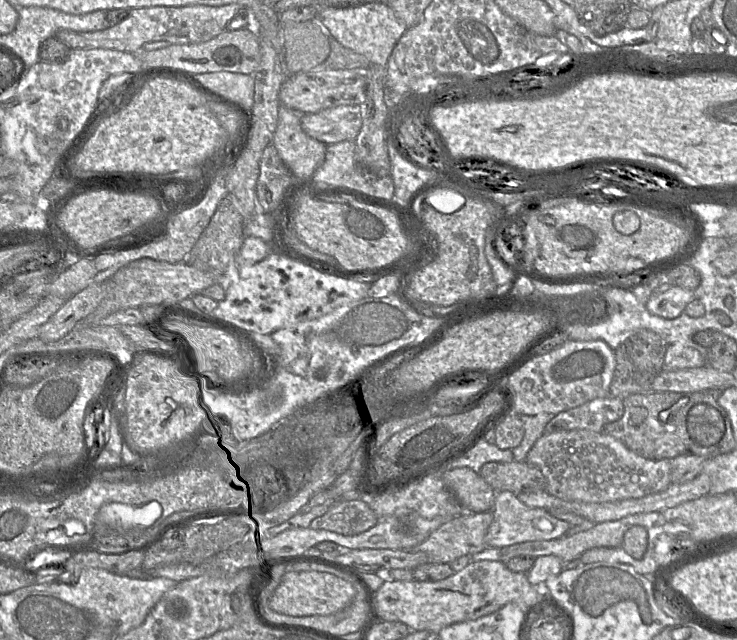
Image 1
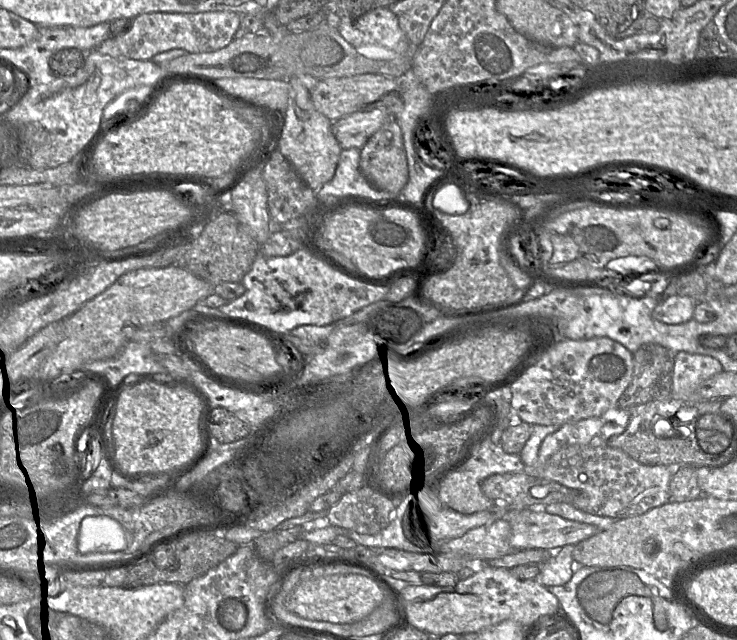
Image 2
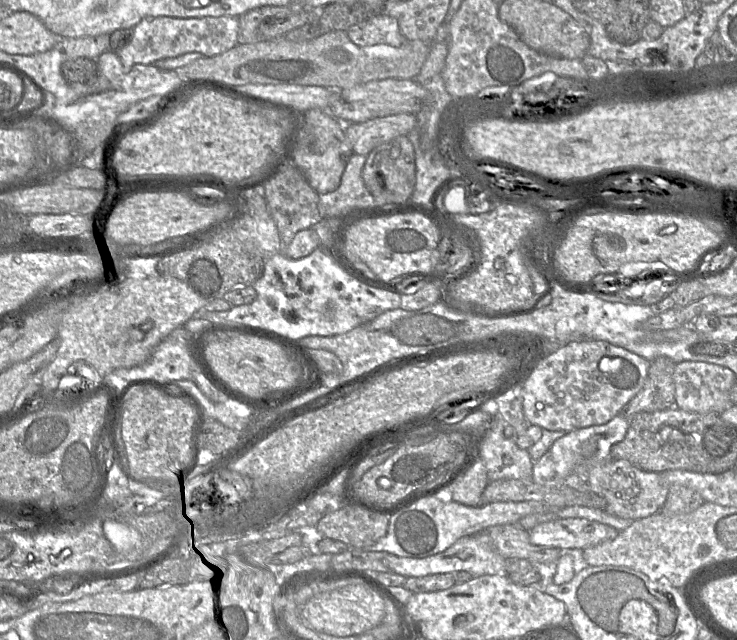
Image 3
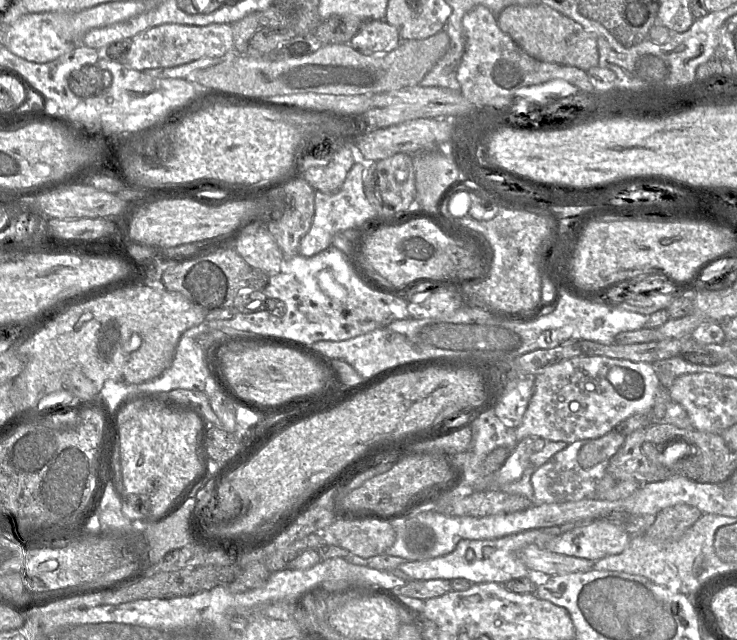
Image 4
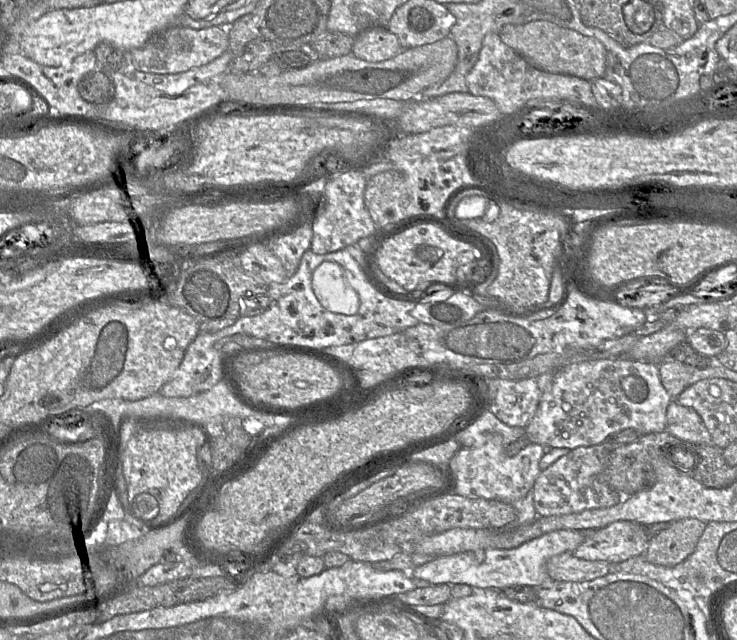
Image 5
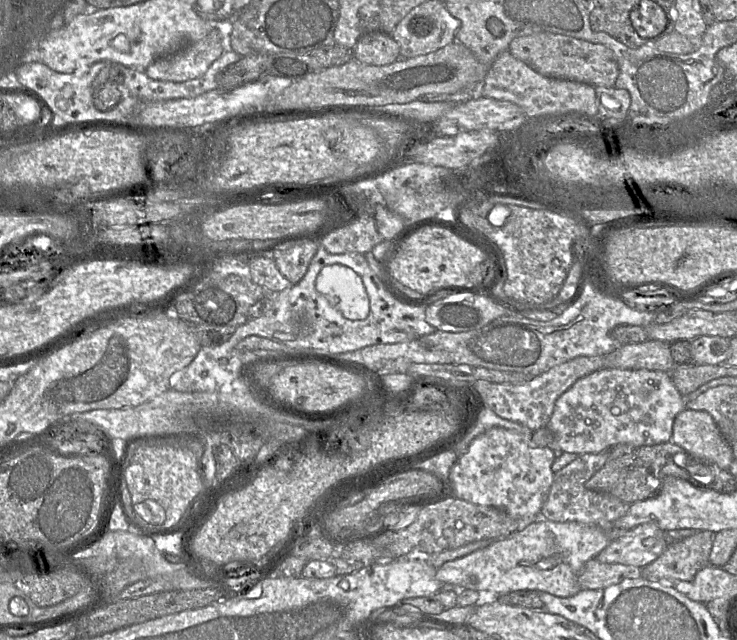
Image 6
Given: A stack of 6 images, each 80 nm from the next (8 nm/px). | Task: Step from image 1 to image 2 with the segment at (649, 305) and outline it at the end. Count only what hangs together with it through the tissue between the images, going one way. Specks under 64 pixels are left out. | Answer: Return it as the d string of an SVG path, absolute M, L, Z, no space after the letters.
M673 295L651 307L650 315L659 322L679 325L692 319L697 302L687 296Z

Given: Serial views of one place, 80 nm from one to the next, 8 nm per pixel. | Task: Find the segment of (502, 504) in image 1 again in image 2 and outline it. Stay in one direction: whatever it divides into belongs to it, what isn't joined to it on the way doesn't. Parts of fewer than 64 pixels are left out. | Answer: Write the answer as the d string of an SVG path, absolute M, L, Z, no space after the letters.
M543 507L509 509L506 520L511 527L510 545L514 549L562 548L566 545L576 545L602 531L598 527L590 524L580 523L549 514L544 511Z

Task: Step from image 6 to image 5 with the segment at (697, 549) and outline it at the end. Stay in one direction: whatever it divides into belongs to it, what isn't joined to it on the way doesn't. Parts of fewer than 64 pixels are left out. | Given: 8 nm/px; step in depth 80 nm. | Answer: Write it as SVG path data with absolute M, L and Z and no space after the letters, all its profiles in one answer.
M694 518L671 522L666 529L650 537L644 552L645 560L666 567L683 562L695 550L705 525Z

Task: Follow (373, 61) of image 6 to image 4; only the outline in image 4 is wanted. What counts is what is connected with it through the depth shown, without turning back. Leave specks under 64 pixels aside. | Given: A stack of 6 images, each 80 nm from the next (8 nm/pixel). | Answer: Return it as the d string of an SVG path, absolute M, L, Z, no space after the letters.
M385 19L364 22L352 37L350 45L364 55L389 53L402 42L398 30Z

